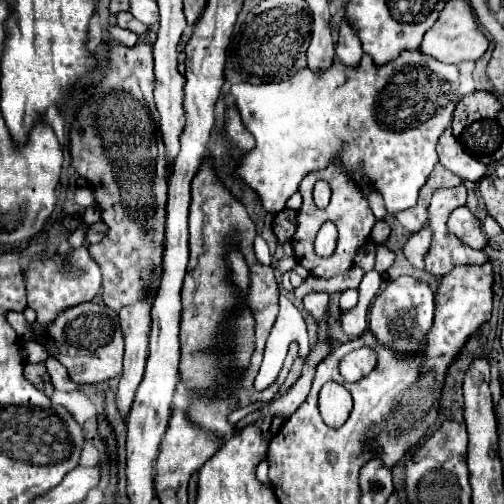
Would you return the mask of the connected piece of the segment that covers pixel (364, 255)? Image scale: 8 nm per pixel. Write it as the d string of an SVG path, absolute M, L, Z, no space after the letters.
M368 242L368 244L364 246L364 250L360 250L360 256L356 258L356 264L360 264L360 268L362 268L364 272L374 270L374 256L376 256L374 248L376 248L374 242Z

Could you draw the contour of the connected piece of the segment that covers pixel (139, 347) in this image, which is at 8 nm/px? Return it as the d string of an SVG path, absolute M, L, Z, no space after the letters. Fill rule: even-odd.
M148 300L136 302L120 310L120 328L124 334L124 370L116 390L116 408L126 422L128 410L132 408L132 398L142 382L144 364L148 356L148 334L150 334L150 310Z

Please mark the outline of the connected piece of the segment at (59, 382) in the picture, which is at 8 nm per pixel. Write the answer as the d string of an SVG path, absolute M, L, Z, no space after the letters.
M52 356L46 358L44 366L46 366L46 370L48 370L48 374L50 374L50 380L52 380L52 386L54 386L56 390L70 392L70 390L76 390L76 388L78 388L78 384L74 384L74 382L68 378L64 366L62 366L56 358L52 358Z

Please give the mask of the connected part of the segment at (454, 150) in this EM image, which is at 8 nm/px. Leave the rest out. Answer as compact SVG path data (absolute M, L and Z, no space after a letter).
M448 126L448 130L444 130L444 134L440 136L440 142L436 146L436 152L440 156L440 164L446 166L448 170L452 170L454 174L458 174L462 180L478 180L486 174L486 166L466 152L462 148L459 140L454 138L452 128Z

